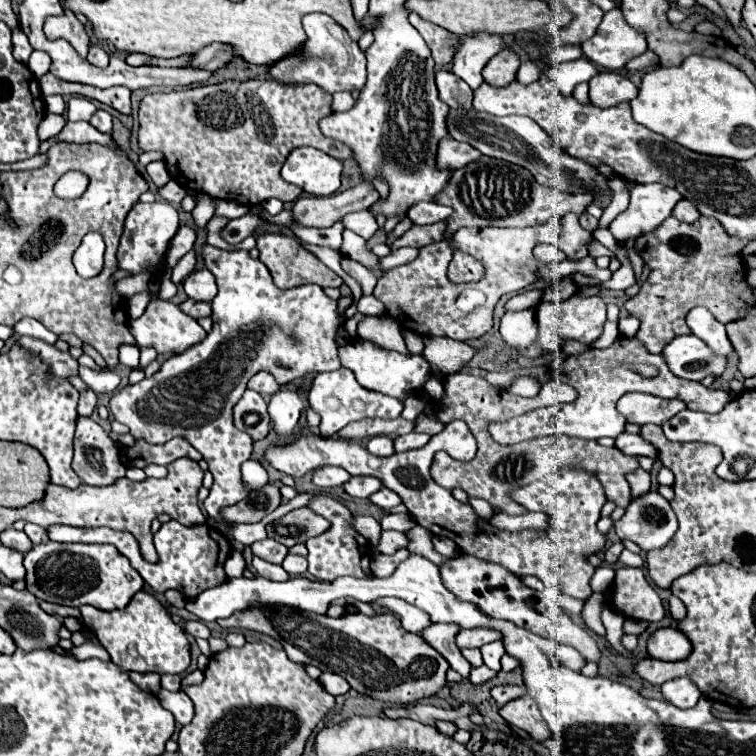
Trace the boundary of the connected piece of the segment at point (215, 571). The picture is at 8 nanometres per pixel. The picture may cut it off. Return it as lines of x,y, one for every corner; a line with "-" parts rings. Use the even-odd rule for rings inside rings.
169,520
155,532
155,548
159,554
159,562
147,562
141,554
139,542
131,532
119,532
113,528
73,528
73,526
51,526
47,528
49,540
55,542
83,542
83,544
111,544
115,546
131,566
141,574
141,578
159,594
167,590
179,590
185,600
195,600
203,590
215,588
227,582
227,574
223,570
225,560
231,554
231,542
225,534
211,528
209,524
183,526
177,520

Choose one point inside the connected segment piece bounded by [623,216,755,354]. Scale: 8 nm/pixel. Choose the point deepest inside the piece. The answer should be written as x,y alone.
690,265

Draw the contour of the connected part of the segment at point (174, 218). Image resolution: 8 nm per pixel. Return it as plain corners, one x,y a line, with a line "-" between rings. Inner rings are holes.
157,200
151,204
137,202
125,218
125,230
117,250
119,268
125,270
129,276
151,270
151,278
159,278
165,270
165,256
177,230
179,230
179,214
169,202
165,200

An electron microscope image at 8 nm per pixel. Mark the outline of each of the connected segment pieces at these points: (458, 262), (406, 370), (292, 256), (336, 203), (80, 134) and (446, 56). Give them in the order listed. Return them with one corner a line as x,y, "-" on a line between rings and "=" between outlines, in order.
455,252
453,260
449,264
449,278
453,278
453,282
473,282
479,280
483,276
483,266
479,266
479,262
475,262
475,258
471,258
469,254
463,252
=
351,338
345,346
341,346
339,360
341,360
341,366
353,370
357,382
361,386
365,386
367,390
375,390
375,392
395,396
401,400
405,400
407,396
423,394
423,386
433,376
431,364
423,356
413,356
413,354
405,356
405,354
397,354
393,350
383,350
371,342
363,342
361,338
=
265,234
257,238
257,248
261,252
261,262
271,270
273,274
273,282
279,288
295,288
303,282
313,282
319,286
335,286
339,288
343,284
343,280
339,280
339,276
325,266
323,270
323,262
311,254
309,250
305,250
293,236
281,236
281,234
=
361,182
355,188
349,188
339,194
331,194
325,198
315,196
301,196
293,204
293,220
301,226
317,226
327,228
333,226
349,212
359,212
377,202
379,192
371,186
=
79,120
79,122
67,122
65,128
49,138
47,142
41,143
38,154
47,152
47,148
51,148
53,144
57,142
75,142
75,144
89,144
89,142
97,142
97,144
103,144
103,146
109,146
109,148
117,148
115,140
111,138
111,134
105,134
105,132
99,132
97,128
93,128
89,122
85,120
=
411,12
408,16
409,22
419,30
419,34
423,36
423,40
427,42
427,46
431,48
433,60
437,66
445,66
451,62
453,58
453,40
451,34
423,18
419,18
419,14

